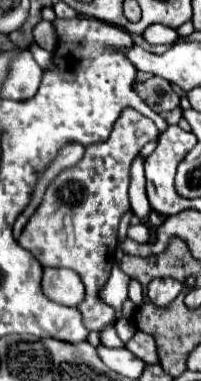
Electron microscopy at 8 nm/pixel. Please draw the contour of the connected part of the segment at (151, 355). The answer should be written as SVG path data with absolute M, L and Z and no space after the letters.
M136 333L130 341L128 341L128 349L134 357L142 359L144 363L158 363L158 355L156 355L156 347L154 347L154 339L146 333Z

